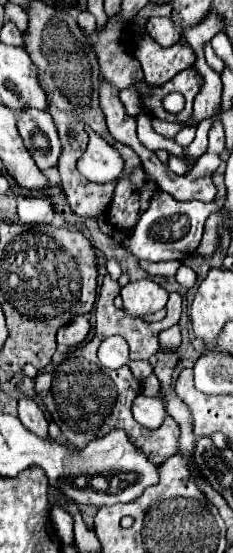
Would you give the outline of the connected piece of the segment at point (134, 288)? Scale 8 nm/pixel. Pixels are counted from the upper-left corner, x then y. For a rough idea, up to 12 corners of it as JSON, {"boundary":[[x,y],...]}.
{"boundary":[[151,279],[121,289],[123,311],[145,317],[165,307],[169,293]]}

